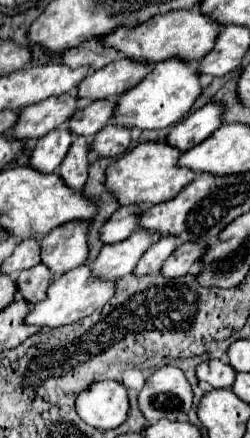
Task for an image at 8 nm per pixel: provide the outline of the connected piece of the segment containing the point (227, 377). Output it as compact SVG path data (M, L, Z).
M206 360L196 368L198 380L208 382L212 388L230 388L234 382L234 368L222 360Z

